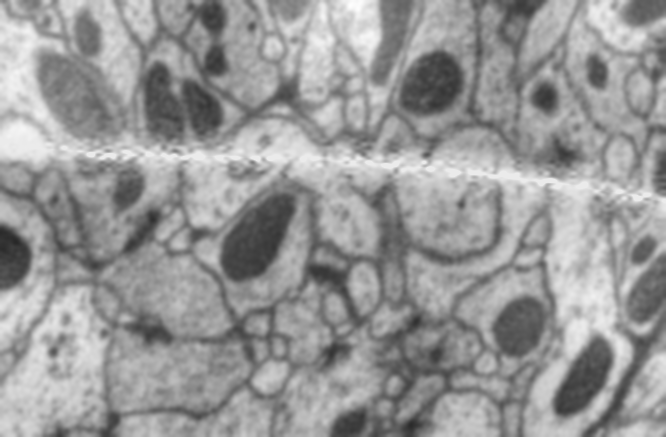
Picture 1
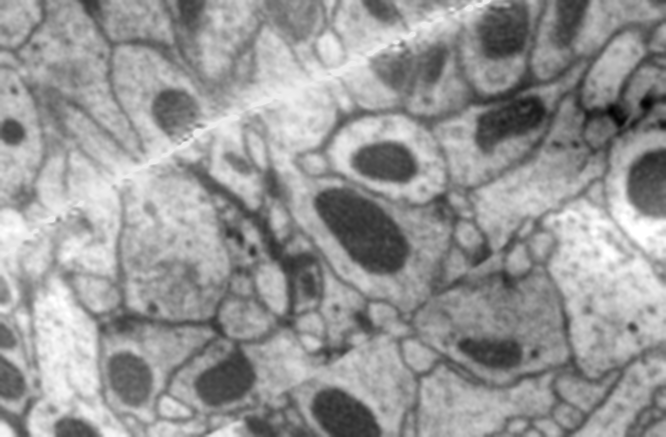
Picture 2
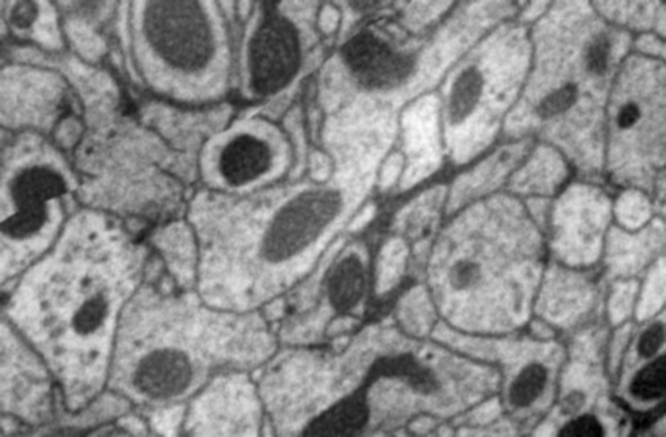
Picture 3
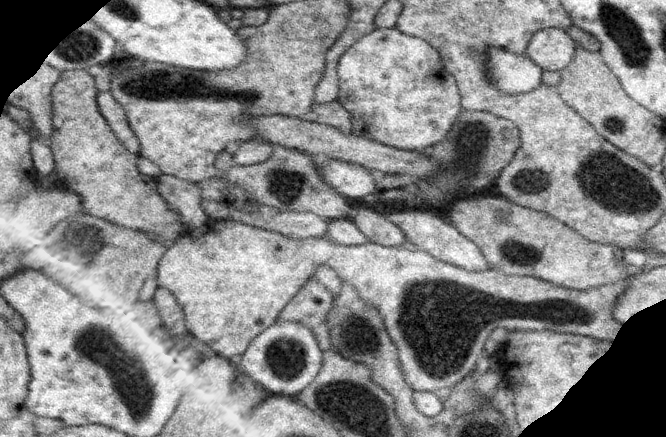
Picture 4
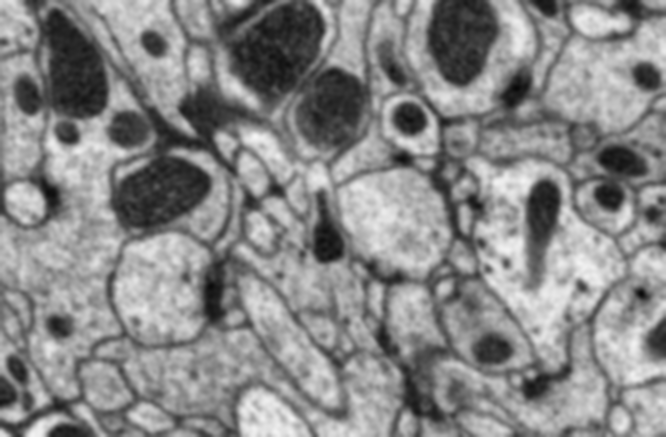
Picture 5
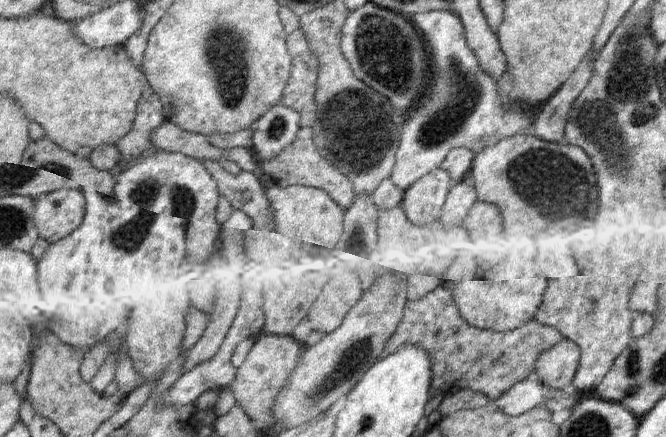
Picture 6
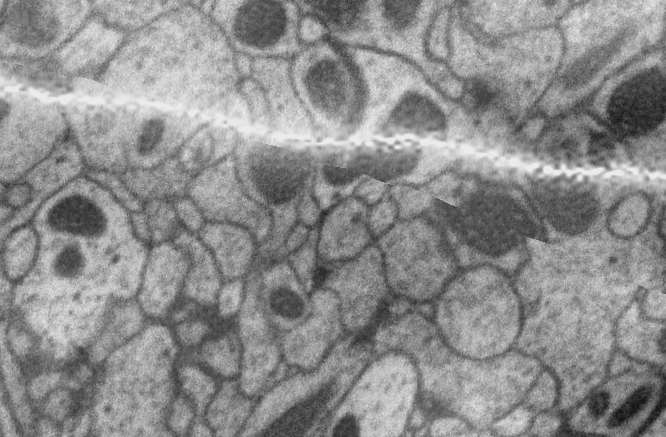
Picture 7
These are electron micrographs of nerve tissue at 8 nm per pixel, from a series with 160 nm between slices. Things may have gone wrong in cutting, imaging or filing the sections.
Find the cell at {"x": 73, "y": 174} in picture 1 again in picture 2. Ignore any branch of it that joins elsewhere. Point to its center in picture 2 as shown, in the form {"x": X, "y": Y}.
{"x": 487, "y": 137}

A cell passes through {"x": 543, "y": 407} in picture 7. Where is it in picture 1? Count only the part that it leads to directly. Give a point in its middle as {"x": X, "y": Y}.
{"x": 512, "y": 313}

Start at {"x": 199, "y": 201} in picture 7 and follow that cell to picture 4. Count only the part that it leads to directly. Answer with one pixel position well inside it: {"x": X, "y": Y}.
{"x": 310, "y": 304}

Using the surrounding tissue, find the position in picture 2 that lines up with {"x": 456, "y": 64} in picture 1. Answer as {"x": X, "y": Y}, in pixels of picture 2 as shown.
{"x": 150, "y": 110}

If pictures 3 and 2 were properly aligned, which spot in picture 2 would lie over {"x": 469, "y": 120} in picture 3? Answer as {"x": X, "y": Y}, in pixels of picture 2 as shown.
{"x": 167, "y": 131}

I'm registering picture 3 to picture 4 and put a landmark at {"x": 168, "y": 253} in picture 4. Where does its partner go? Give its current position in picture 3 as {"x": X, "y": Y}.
{"x": 217, "y": 307}

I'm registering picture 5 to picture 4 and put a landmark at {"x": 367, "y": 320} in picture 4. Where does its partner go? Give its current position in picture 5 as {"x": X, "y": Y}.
{"x": 321, "y": 102}

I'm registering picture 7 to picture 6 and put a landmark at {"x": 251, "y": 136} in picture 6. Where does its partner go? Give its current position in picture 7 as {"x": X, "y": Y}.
{"x": 164, "y": 168}

